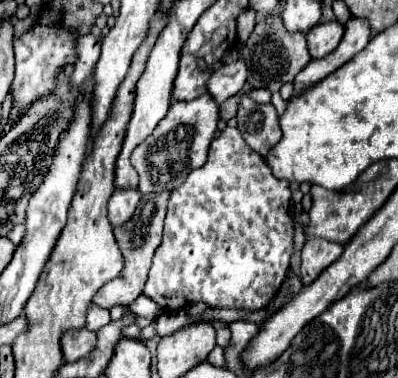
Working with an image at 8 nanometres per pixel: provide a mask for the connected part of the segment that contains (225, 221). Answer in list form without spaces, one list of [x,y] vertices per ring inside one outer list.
[[[226,128],[210,144],[206,164],[172,190],[164,238],[152,258],[144,294],[164,310],[192,302],[250,312],[264,308],[290,268],[294,224],[288,208],[288,182],[272,176],[266,160],[244,142],[238,128]]]

